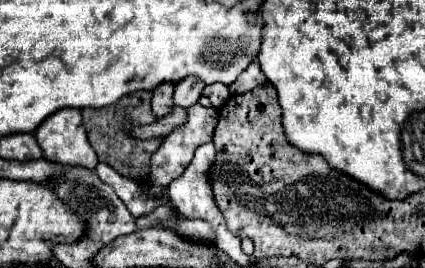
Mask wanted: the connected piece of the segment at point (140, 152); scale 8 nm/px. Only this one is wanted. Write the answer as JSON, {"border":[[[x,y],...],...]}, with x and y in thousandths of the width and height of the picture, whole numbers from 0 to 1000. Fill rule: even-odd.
{"border":[[[318,343],[304,358],[289,358],[275,388],[238,403],[238,410],[219,410],[219,403],[195,403],[195,463],[205,485],[205,515],[209,537],[219,545],[219,560],[228,567],[233,597],[266,619],[280,649],[299,657],[299,664],[322,664],[336,657],[351,627],[351,590],[355,575],[374,552],[379,522],[322,522],[313,515],[304,493],[294,493],[294,463],[351,463],[355,448],[365,455],[365,440],[355,433],[355,396],[351,396],[351,358],[355,343]],[[219,425],[224,425],[224,478],[219,478]]]}

